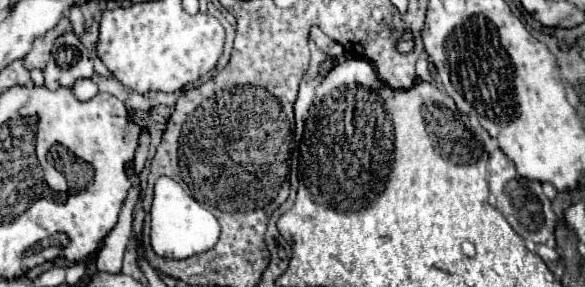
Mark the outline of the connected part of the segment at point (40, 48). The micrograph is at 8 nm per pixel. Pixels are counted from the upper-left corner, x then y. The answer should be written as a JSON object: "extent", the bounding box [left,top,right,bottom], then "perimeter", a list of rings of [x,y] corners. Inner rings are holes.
{"extent":[24,17,72,69],"perimeter":[[[64,17],[64,21],[60,21],[60,25],[56,25],[56,29],[52,29],[52,33],[46,33],[42,39],[34,41],[32,51],[24,57],[24,67],[26,69],[44,69],[44,65],[48,63],[48,57],[50,57],[52,41],[56,41],[56,37],[60,37],[60,33],[66,33],[66,31],[72,31],[68,17]]]}

